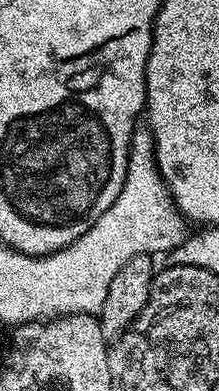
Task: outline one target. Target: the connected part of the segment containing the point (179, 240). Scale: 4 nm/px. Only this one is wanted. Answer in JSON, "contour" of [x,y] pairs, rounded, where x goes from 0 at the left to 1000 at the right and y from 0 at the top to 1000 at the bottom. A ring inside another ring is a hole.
{"contour":[[[635,325],[594,355],[575,463],[530,517],[511,517],[511,527],[493,527],[493,537],[438,558],[420,581],[338,621],[338,645],[320,645],[320,655],[356,655],[338,675],[374,675],[374,696],[356,696],[356,726],[320,726],[320,737],[356,737],[356,757],[320,757],[320,767],[338,767],[320,788],[420,788],[443,801],[475,783],[475,762],[493,762],[493,731],[511,731],[511,711],[548,701],[584,660],[621,660],[662,645],[776,645],[849,616],[849,581],[854,565],[799,532],[776,486],[721,442],[703,348],[680,325]]]}

